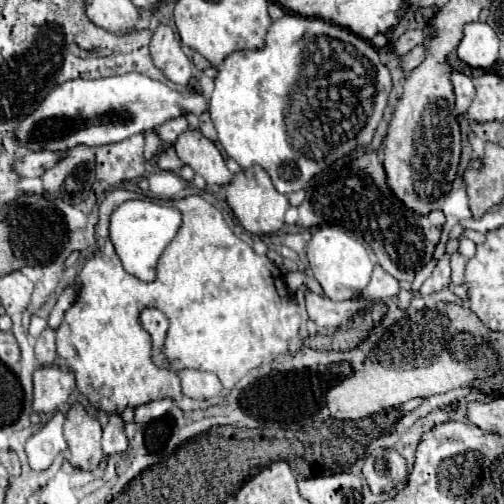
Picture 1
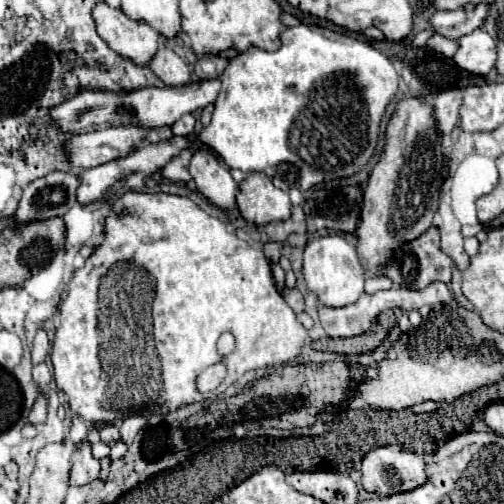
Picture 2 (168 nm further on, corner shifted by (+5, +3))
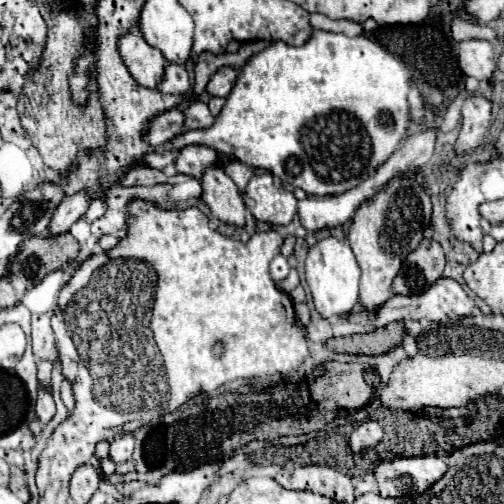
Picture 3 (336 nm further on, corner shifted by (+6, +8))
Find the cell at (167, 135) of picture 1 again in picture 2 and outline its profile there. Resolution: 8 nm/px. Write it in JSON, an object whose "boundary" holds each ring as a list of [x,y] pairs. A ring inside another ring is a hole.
{"boundary":[[[185,115],[173,125],[173,135],[191,135],[193,129],[195,129],[195,117]]]}

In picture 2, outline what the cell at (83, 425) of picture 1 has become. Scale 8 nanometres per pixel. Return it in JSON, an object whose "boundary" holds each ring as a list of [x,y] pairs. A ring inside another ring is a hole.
{"boundary":[[[85,443],[71,457],[71,485],[87,485],[99,477],[99,461],[91,455],[91,445]]]}

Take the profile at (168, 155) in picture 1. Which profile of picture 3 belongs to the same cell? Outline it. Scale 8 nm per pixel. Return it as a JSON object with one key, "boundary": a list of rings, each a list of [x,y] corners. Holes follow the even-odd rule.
{"boundary":[[[188,146],[176,158],[176,172],[192,178],[200,178],[208,164],[216,164],[218,152],[208,146]]]}

